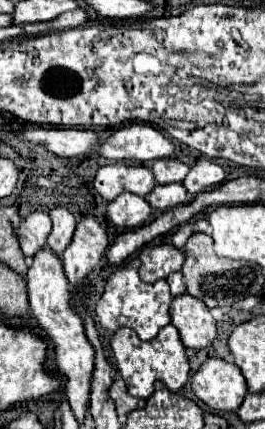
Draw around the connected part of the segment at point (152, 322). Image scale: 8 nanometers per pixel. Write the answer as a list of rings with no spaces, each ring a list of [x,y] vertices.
[[[133,258],[125,268],[117,270],[109,276],[109,280],[105,284],[105,292],[95,306],[95,314],[99,318],[99,324],[109,332],[117,332],[119,328],[127,326],[127,328],[133,328],[141,340],[153,340],[157,336],[157,332],[171,322],[171,316],[169,316],[171,300],[173,300],[173,296],[185,294],[185,282],[183,282],[183,274],[175,272],[167,280],[157,280],[153,284],[145,284],[139,278],[137,270],[139,270],[139,258]]]

